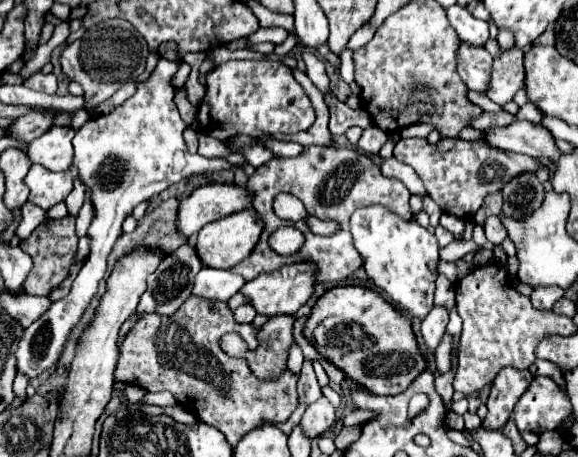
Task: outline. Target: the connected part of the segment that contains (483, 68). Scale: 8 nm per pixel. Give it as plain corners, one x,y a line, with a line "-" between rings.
460,41
458,53
458,73
468,89
486,91
486,81
490,79
490,61
492,55
484,47
474,47
470,43

